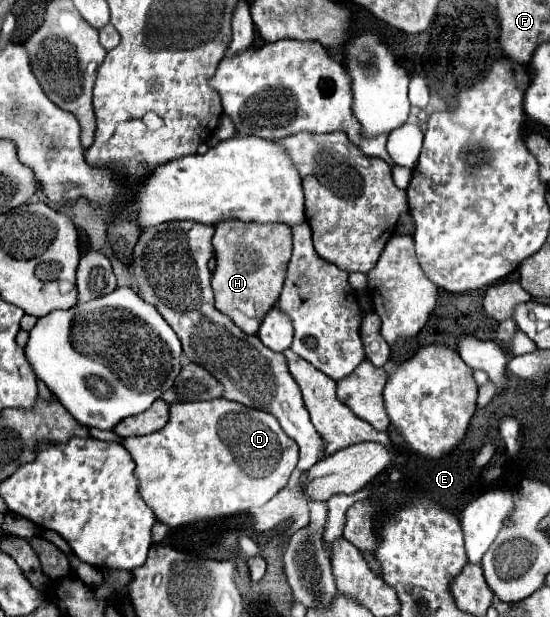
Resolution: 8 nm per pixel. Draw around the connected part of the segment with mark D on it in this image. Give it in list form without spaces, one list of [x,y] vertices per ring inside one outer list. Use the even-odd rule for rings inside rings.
[[[224,397],[212,401],[170,403],[170,419],[160,431],[144,437],[128,437],[122,443],[136,463],[134,475],[138,479],[140,497],[154,511],[156,519],[168,527],[196,523],[200,519],[228,517],[260,507],[288,483],[290,473],[298,463],[298,445],[294,445],[282,431],[274,415]]]

